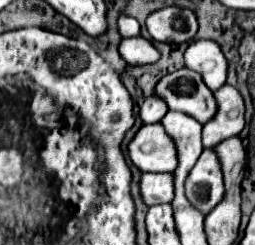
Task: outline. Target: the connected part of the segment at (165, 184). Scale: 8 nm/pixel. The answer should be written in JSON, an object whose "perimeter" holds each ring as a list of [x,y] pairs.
{"perimeter":[[[142,173],[140,195],[148,207],[158,203],[170,203],[174,197],[172,173]]]}

